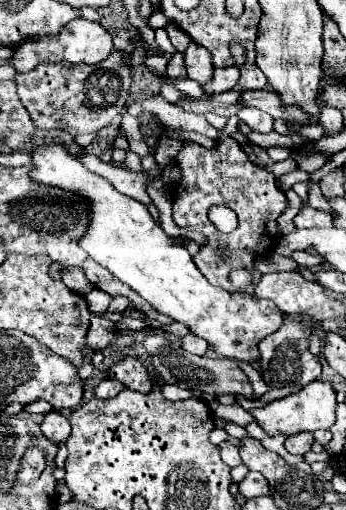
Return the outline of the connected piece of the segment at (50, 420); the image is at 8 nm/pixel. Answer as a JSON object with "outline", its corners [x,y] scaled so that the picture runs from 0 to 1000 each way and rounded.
{"outline":[[[147,804],[147,808],[130,812],[130,824],[124,824],[124,831],[118,831],[118,843],[124,843],[124,851],[130,851],[142,863],[176,871],[176,867],[194,863],[194,855],[199,855],[199,847],[205,847],[205,831],[199,831],[199,824],[194,824],[176,808]]]}

